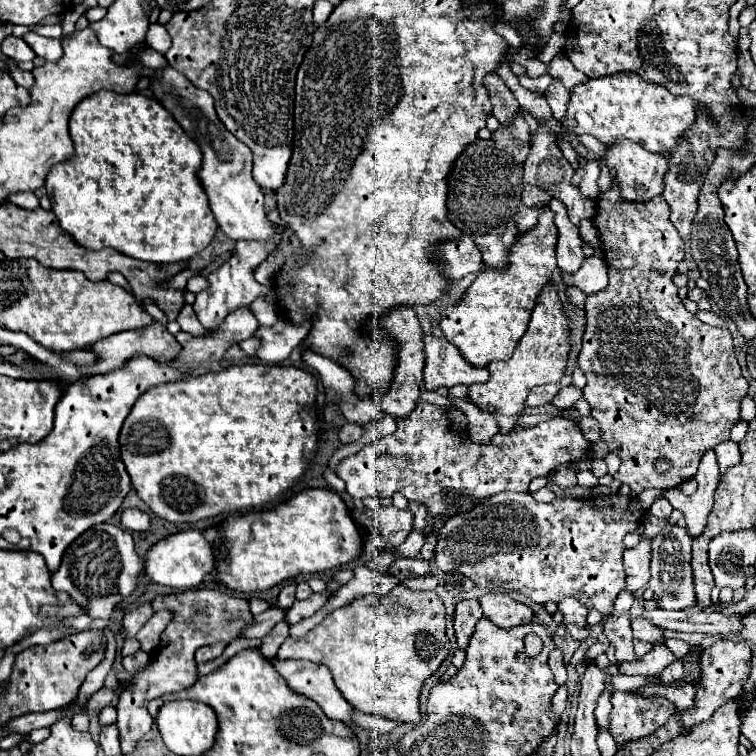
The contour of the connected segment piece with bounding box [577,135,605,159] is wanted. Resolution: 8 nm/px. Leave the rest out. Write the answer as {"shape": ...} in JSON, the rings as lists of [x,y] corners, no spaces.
{"shape":[[[579,135],[577,137],[581,141],[581,145],[585,146],[589,151],[593,152],[601,159],[605,155],[605,145],[601,145],[601,141],[591,137],[591,135]]]}

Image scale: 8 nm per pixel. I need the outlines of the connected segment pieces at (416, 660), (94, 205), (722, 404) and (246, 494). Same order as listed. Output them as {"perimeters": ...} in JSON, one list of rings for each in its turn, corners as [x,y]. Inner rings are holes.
{"perimeters":[[[[397,585],[389,595],[385,597],[379,597],[379,595],[365,595],[365,597],[357,597],[353,599],[351,603],[331,611],[317,627],[313,627],[303,639],[299,641],[293,641],[291,637],[279,647],[279,653],[277,657],[279,659],[309,659],[309,661],[319,661],[323,663],[325,667],[329,667],[329,671],[333,673],[333,681],[335,681],[335,687],[339,689],[339,693],[343,695],[343,699],[353,707],[353,709],[359,709],[359,711],[365,711],[365,713],[373,713],[373,715],[379,715],[379,717],[385,717],[385,719],[393,719],[393,721],[401,721],[401,723],[419,723],[421,719],[421,713],[419,713],[419,691],[425,683],[427,677],[431,677],[439,665],[443,663],[443,659],[447,657],[449,653],[449,638],[446,634],[446,619],[447,613],[443,601],[437,597],[435,591],[411,591],[407,589],[405,585]]],[[[99,91],[85,97],[73,109],[69,135],[75,143],[75,153],[49,171],[45,189],[57,225],[63,233],[73,237],[77,245],[85,249],[111,247],[127,257],[151,263],[185,261],[209,245],[219,225],[197,179],[203,157],[201,149],[183,133],[161,103],[139,93],[117,95],[113,91]]],[[[613,183],[609,191],[601,193],[599,195],[599,201],[597,201],[597,207],[595,207],[595,225],[601,233],[601,251],[603,251],[603,261],[607,263],[607,269],[609,269],[609,285],[595,293],[595,295],[589,295],[585,299],[585,315],[587,315],[587,327],[585,327],[585,337],[583,337],[583,349],[579,353],[579,367],[581,371],[585,373],[587,377],[587,385],[585,385],[585,399],[589,401],[591,405],[591,417],[597,419],[599,423],[599,429],[601,429],[601,439],[607,443],[609,451],[613,451],[615,455],[619,455],[621,459],[621,467],[619,471],[615,473],[615,481],[619,483],[627,483],[631,485],[631,493],[633,495],[639,495],[641,491],[649,489],[649,487],[655,487],[655,489],[673,489],[677,487],[679,483],[683,483],[685,479],[691,479],[695,473],[697,473],[697,467],[699,467],[699,461],[701,457],[713,449],[715,445],[723,443],[729,439],[729,431],[731,427],[741,421],[739,419],[739,403],[741,399],[747,395],[747,381],[745,377],[741,375],[741,369],[739,369],[739,363],[737,363],[737,357],[735,357],[735,351],[733,351],[733,339],[731,339],[731,333],[729,329],[717,329],[717,327],[711,327],[711,325],[705,325],[701,323],[693,313],[689,313],[685,307],[683,307],[683,301],[677,297],[677,287],[673,285],[671,277],[677,273],[677,265],[679,261],[683,261],[683,255],[685,255],[685,247],[683,247],[683,241],[677,233],[677,229],[673,227],[673,223],[669,221],[669,205],[663,197],[653,197],[653,201],[643,201],[643,203],[637,203],[637,201],[625,201],[617,189],[617,185]],[[659,457],[667,457],[671,459],[673,467],[671,471],[667,473],[657,473],[655,469],[655,461]]],[[[233,365],[227,367],[219,373],[205,373],[205,375],[197,375],[197,377],[187,377],[181,381],[173,381],[173,383],[163,383],[157,387],[151,387],[147,393],[143,393],[131,413],[127,415],[121,433],[119,433],[119,445],[121,445],[121,459],[127,467],[127,473],[131,477],[131,485],[137,491],[137,495],[141,497],[141,501],[145,501],[145,505],[149,505],[149,509],[171,523],[195,523],[199,519],[207,519],[207,517],[217,517],[217,515],[229,515],[241,509],[259,509],[269,501],[281,499],[281,495],[285,491],[289,491],[305,473],[305,469],[309,467],[309,463],[315,457],[315,449],[317,449],[317,419],[313,415],[309,415],[309,411],[315,409],[315,377],[309,375],[303,369],[295,369],[295,367],[273,367],[273,365]]]]}

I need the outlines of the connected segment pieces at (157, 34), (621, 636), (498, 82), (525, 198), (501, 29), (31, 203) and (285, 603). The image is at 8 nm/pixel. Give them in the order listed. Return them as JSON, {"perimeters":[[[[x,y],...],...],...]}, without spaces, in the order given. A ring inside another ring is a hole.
{"perimeters":[[[[159,23],[151,24],[146,35],[146,42],[155,51],[165,54],[172,45],[166,28]]],[[[629,613],[611,615],[605,621],[605,637],[615,647],[617,661],[635,661],[633,653],[633,635],[631,635],[631,623]]],[[[499,75],[487,77],[487,89],[489,89],[491,103],[493,103],[493,115],[497,117],[501,127],[509,127],[513,123],[517,109],[519,109],[517,99],[513,97],[511,89],[503,83],[503,79]]],[[[523,181],[523,193],[521,193],[521,201],[527,207],[545,207],[549,201],[553,199],[553,195],[549,191],[543,191],[535,185],[529,185]]],[[[499,22],[496,23],[495,27],[493,28],[498,35],[501,35],[501,37],[503,37],[509,43],[510,46],[517,48],[523,44],[522,39],[516,30],[508,24]]],[[[15,193],[11,197],[13,205],[21,205],[25,209],[37,209],[39,207],[39,199],[33,193]]],[[[295,585],[283,587],[281,593],[279,593],[279,599],[277,599],[277,605],[281,609],[289,609],[293,605],[293,601],[295,601]]]]}

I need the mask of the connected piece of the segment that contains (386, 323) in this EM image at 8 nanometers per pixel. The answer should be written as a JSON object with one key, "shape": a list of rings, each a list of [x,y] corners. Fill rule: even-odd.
{"shape":[[[397,307],[393,309],[387,317],[381,319],[381,329],[391,335],[393,339],[397,339],[399,345],[399,361],[395,367],[395,379],[391,383],[391,389],[381,397],[381,411],[401,419],[401,417],[409,417],[409,413],[415,409],[421,393],[425,391],[423,387],[423,365],[425,365],[425,351],[423,351],[423,331],[421,325],[417,321],[417,315],[411,307]]]}

